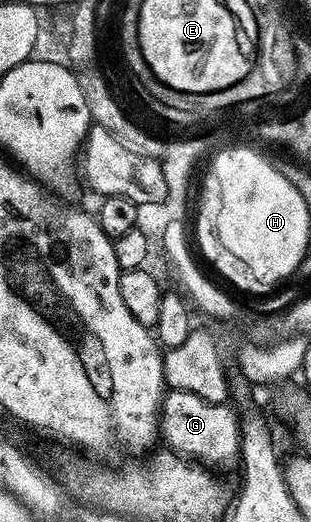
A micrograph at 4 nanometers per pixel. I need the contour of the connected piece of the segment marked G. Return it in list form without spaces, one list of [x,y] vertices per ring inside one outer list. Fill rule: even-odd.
[[[167,389],[162,396],[162,408],[158,412],[158,428],[160,438],[173,453],[187,459],[197,460],[201,465],[207,468],[215,468],[214,466],[226,466],[230,461],[237,459],[240,454],[242,444],[242,427],[240,425],[239,411],[234,411],[233,405],[226,402],[209,402],[208,400],[200,400],[200,396],[196,396],[192,392],[184,392],[183,390]]]

